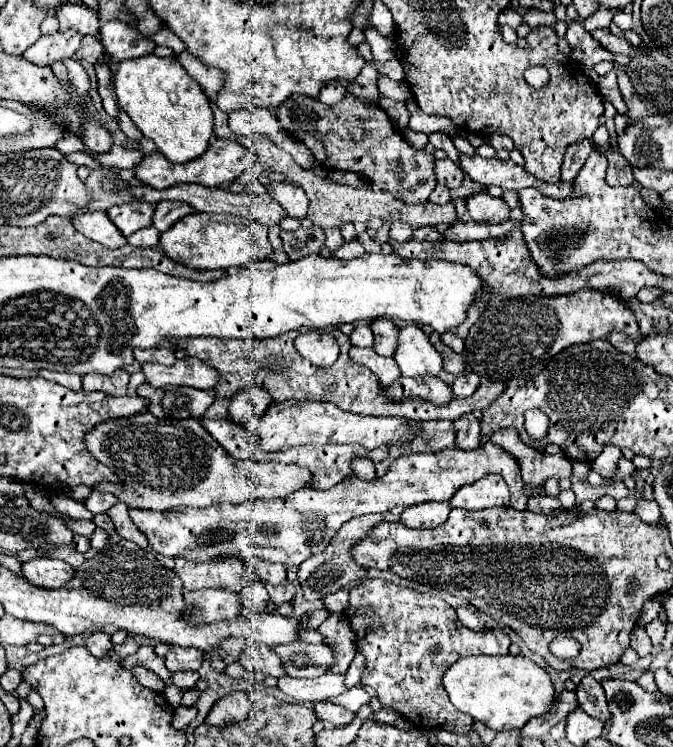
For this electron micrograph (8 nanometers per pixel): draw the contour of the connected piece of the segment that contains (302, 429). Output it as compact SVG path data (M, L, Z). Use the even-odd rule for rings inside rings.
M291 402L291 404L271 404L257 420L257 436L261 438L261 448L267 452L279 452L293 446L323 446L323 444L361 444L367 450L375 450L381 444L399 444L415 438L419 432L419 422L405 418L375 418L359 416L337 408L331 402Z

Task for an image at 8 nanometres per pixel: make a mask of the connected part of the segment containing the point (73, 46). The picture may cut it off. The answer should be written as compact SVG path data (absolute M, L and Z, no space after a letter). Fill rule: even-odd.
M67 30L65 34L57 32L55 36L41 36L31 48L25 50L21 58L29 60L31 64L51 66L53 62L63 62L71 58L81 44L81 34L75 30Z

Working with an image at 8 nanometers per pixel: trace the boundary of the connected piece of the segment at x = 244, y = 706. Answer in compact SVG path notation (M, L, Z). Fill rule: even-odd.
M245 690L241 692L231 692L225 698L221 698L211 712L207 714L207 724L215 726L225 726L225 724L241 724L243 720L249 718L253 710L253 704L249 700L249 694Z

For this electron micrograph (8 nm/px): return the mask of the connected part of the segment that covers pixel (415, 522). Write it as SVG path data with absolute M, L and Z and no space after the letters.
M429 502L409 506L401 512L399 522L409 528L437 528L441 526L451 512L449 502Z

